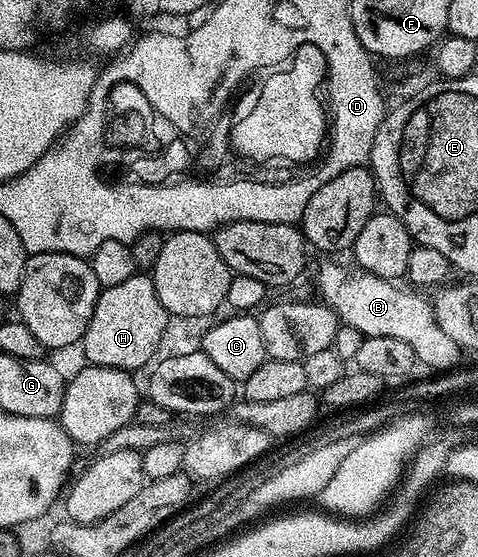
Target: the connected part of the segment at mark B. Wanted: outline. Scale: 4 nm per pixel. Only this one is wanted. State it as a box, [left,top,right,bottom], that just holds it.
[318,264,460,370]

